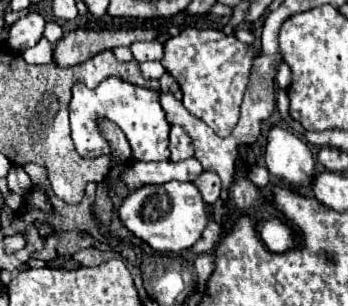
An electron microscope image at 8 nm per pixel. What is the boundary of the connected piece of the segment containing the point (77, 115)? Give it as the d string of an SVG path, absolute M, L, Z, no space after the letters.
M107 78L97 88L89 90L85 84L75 82L71 88L71 134L77 150L89 152L109 152L109 144L103 140L101 130L97 126L97 118L107 118L115 122L133 148L133 160L153 162L153 160L169 160L169 122L159 104L159 94L147 88L129 86L119 78Z

